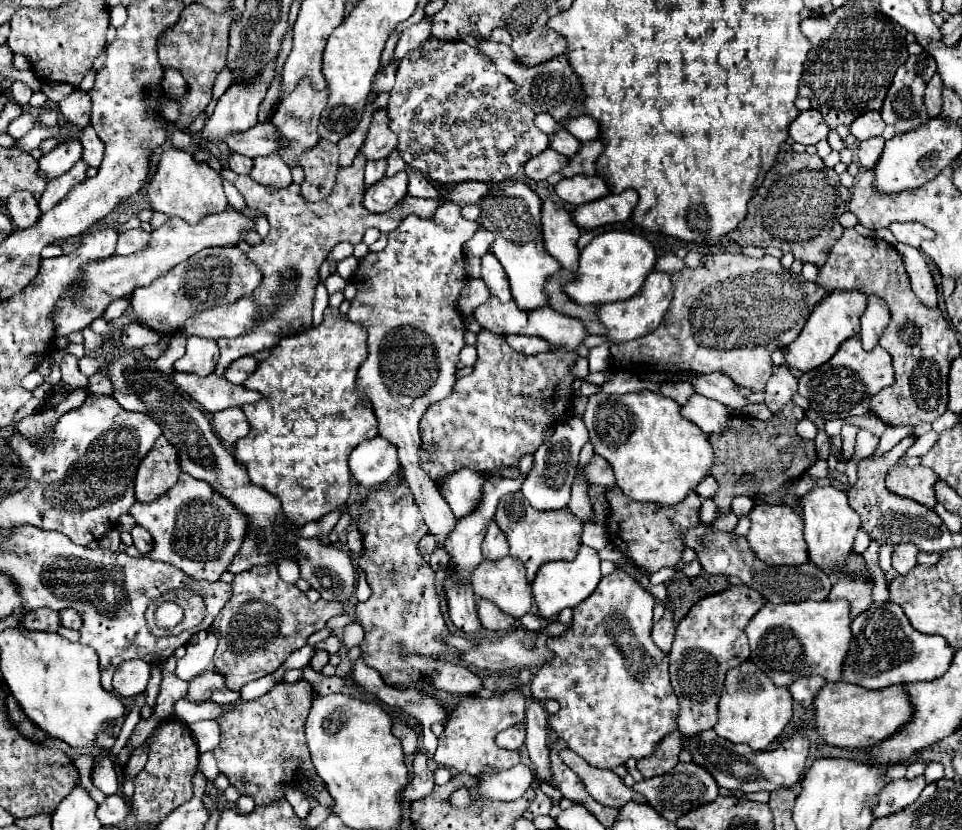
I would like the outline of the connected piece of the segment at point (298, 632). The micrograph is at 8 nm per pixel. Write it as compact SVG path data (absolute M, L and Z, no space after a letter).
M267 563L267 565L251 567L249 571L237 573L237 575L235 575L235 581L233 581L231 585L233 585L233 595L231 595L231 599L225 603L225 607L219 611L219 615L217 615L215 621L213 621L213 631L215 631L217 639L219 639L219 645L217 645L213 663L215 663L217 673L219 673L219 675L225 675L225 687L227 687L227 689L233 689L233 691L239 691L239 689L241 689L245 683L249 683L249 681L255 681L255 679L261 679L261 677L273 673L277 667L283 665L283 661L285 661L295 649L307 645L307 639L309 639L315 631L321 631L321 629L327 625L327 621L329 621L331 617L335 617L335 615L343 615L343 603L339 603L339 601L325 601L325 599L319 599L317 603L311 603L311 601L307 599L307 595L305 595L303 591L299 591L295 585L281 581L281 577L279 577L279 573L277 573L277 563Z

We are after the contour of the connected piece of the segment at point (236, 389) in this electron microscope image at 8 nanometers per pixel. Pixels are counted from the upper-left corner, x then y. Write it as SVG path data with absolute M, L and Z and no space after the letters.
M173 373L173 381L183 393L187 393L209 413L217 413L229 407L241 407L247 403L257 403L263 397L261 393L245 389L243 385L233 385L225 377L217 377L215 373L207 377Z

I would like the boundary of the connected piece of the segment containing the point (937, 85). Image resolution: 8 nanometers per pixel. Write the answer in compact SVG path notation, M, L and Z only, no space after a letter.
M935 73L925 89L925 105L927 105L927 111L931 117L937 117L941 113L941 105L943 105L941 89L943 89L943 83L941 83L939 75Z

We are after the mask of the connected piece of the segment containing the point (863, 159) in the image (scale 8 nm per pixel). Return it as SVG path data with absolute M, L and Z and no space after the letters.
M873 137L873 139L861 141L861 143L859 143L859 149L857 149L859 163L861 163L865 169L873 169L873 165L875 165L875 163L879 161L879 157L881 157L883 145L885 145L885 139L883 139L883 137Z

